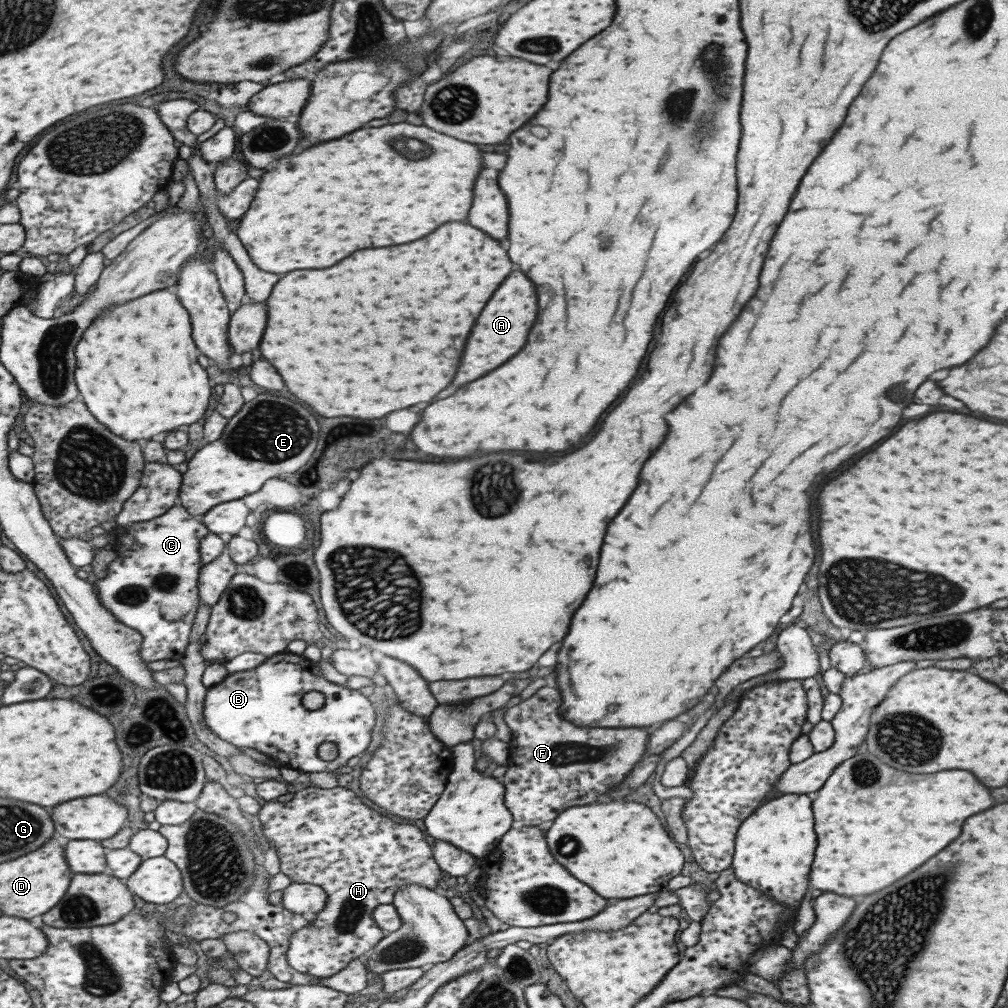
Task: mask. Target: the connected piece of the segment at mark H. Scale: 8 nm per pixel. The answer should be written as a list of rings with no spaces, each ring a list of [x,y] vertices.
[[[307,786],[292,795],[288,802],[266,802],[258,810],[257,818],[262,824],[263,838],[275,847],[280,871],[293,883],[316,884],[327,894],[323,910],[311,916],[310,924],[292,934],[286,950],[286,961],[291,968],[303,975],[324,978],[345,968],[353,958],[367,954],[385,936],[385,932],[371,918],[375,907],[392,904],[395,891],[404,884],[420,884],[429,890],[439,891],[436,886],[442,879],[441,869],[435,864],[430,846],[417,827],[393,822],[371,811],[361,804],[352,790],[345,788],[345,818],[337,818],[341,812],[335,812],[339,804],[337,787],[325,789]]]

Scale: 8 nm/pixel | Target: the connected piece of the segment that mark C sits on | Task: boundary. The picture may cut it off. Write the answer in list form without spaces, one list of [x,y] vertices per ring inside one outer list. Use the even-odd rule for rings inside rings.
[[[176,502],[158,518],[116,526],[114,533],[117,542],[110,548],[117,558],[107,565],[105,576],[97,580],[98,602],[115,620],[142,636],[138,651],[143,663],[163,659],[180,661],[199,605],[197,579],[202,564],[197,547],[208,534],[206,527]],[[167,594],[181,596],[181,608],[185,610],[182,620],[169,621],[159,615],[159,606]]]

